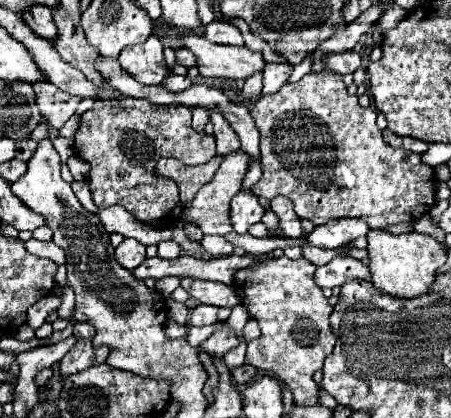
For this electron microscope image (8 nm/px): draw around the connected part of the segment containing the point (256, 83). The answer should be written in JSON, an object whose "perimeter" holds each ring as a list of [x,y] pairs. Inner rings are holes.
{"perimeter":[[[256,72],[250,78],[246,78],[240,100],[258,100],[260,94],[262,94],[262,72]]]}

